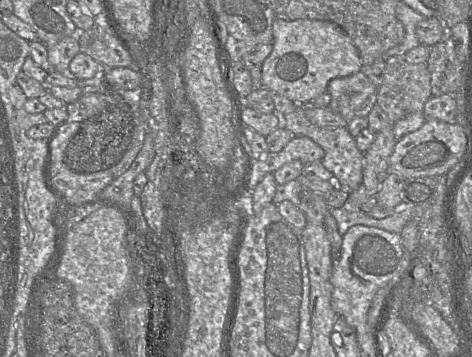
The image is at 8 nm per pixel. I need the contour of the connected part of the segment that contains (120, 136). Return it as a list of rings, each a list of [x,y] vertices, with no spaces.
[[[112,91],[110,92],[116,97],[118,102],[113,105],[108,105],[106,109],[103,110],[101,113],[81,122],[80,128],[67,145],[63,161],[67,165],[67,167],[74,172],[93,173],[109,169],[121,160],[130,145],[132,131],[134,128],[132,108],[129,104],[125,103],[123,99],[120,99]]]

